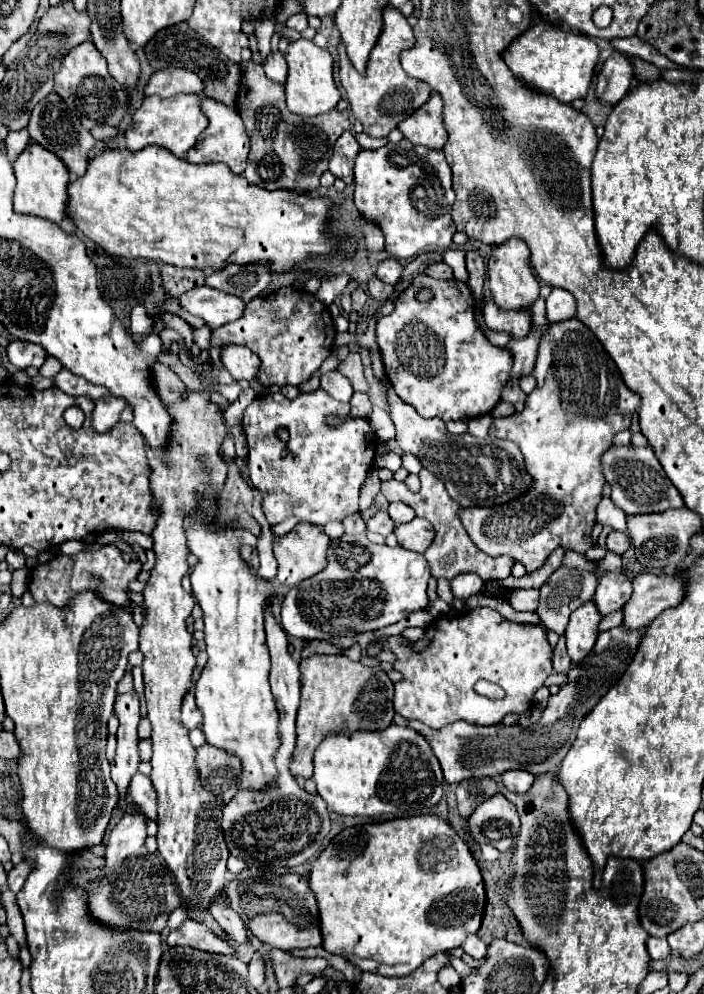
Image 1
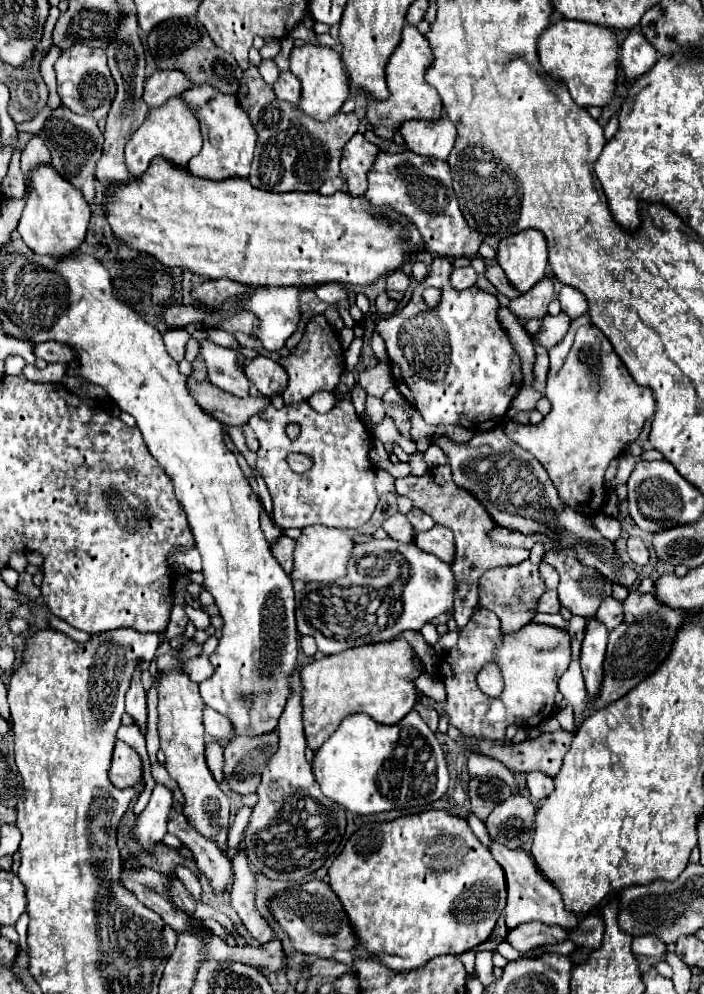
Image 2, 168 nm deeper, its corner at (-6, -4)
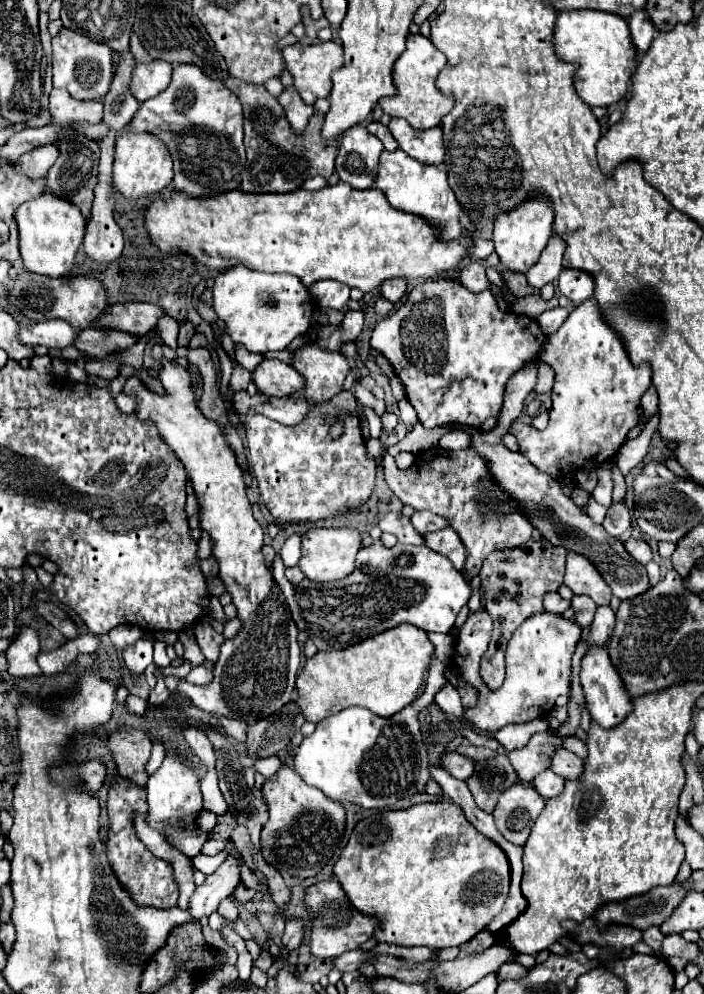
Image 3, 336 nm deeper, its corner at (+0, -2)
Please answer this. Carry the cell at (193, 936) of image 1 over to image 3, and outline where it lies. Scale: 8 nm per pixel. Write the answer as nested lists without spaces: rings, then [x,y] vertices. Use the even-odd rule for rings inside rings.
[[[288,921],[286,929],[284,929],[284,935],[282,935],[284,949],[288,953],[294,951],[294,949],[298,949],[298,945],[302,941],[302,935],[304,935],[304,925],[300,921]]]

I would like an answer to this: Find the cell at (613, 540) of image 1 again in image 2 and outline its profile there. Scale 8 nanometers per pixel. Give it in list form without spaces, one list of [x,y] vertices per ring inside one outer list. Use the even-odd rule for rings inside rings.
[[[628,537],[628,555],[636,565],[648,565],[650,553],[640,537]]]

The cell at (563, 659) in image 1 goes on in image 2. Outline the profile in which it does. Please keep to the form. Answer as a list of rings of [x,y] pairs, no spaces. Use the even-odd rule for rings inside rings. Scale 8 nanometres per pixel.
[[[572,615],[570,623],[568,623],[568,633],[572,635],[572,659],[580,657],[580,645],[582,645],[582,639],[584,639],[586,621],[588,619],[584,619],[580,615]]]

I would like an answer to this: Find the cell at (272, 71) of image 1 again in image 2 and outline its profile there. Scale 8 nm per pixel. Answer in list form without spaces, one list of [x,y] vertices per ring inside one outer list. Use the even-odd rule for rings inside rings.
[[[282,71],[276,85],[274,85],[274,93],[278,99],[292,103],[294,107],[298,107],[300,101],[300,81],[290,73],[290,71]]]

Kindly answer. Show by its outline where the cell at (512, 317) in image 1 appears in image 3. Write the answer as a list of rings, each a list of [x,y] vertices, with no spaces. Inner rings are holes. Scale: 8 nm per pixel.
[[[552,235],[538,263],[532,265],[532,269],[526,273],[528,285],[532,289],[542,289],[546,283],[556,281],[562,271],[562,255],[564,255],[564,245],[562,241],[558,241],[558,237]]]

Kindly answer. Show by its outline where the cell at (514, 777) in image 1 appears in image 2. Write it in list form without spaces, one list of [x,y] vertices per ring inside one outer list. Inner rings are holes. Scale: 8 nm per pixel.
[[[536,771],[536,773],[528,773],[526,781],[528,781],[528,789],[530,789],[530,799],[534,803],[540,799],[546,799],[554,791],[554,779],[550,775],[540,775]]]

